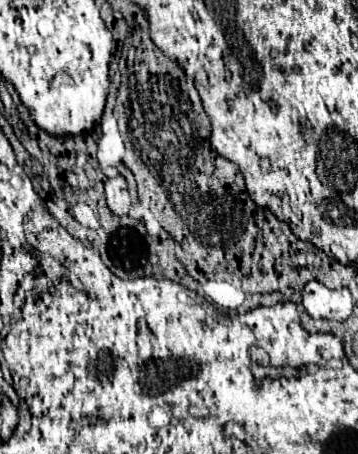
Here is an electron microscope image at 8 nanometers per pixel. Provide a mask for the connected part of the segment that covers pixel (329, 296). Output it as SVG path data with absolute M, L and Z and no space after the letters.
M311 280L303 288L303 306L311 318L333 318L335 316L335 292L325 288L321 282Z

